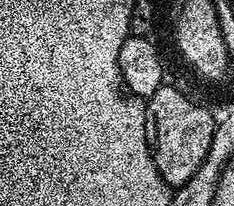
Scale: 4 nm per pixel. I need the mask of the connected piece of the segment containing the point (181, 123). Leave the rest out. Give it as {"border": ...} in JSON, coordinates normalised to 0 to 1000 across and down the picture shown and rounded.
{"border":[[[705,408],[658,447],[658,466],[624,481],[624,641],[641,655],[650,772],[692,874],[726,913],[795,893],[795,874],[846,835],[846,811],[880,777],[880,738],[897,738],[897,680],[915,680],[927,602],[885,510],[791,485],[761,447],[765,427],[752,408]]]}

